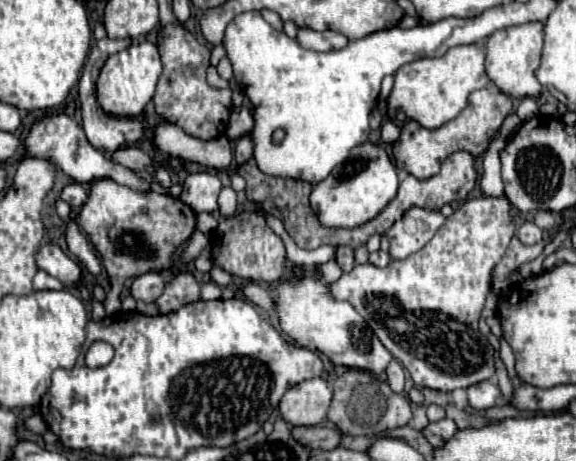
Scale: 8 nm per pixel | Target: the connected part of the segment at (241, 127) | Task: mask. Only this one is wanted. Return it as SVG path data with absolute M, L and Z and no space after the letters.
M246 106L234 108L226 126L226 136L232 140L238 140L242 136L246 136L254 126L254 118L252 118L252 110Z

